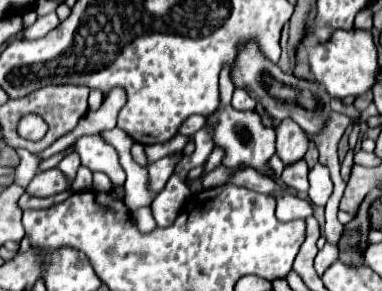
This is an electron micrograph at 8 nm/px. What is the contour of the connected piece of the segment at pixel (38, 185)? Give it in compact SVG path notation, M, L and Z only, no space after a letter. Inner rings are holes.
M54 167L48 171L36 173L36 177L26 187L26 193L34 195L34 197L50 197L50 195L66 191L68 187L70 187L70 183L68 183L66 175L58 167Z

